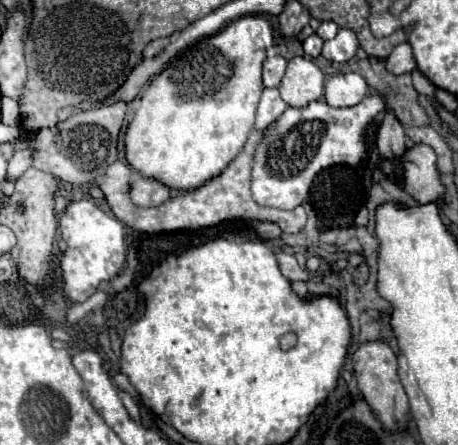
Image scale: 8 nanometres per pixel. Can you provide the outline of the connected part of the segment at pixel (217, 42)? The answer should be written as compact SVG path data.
M242 16L238 20L232 20L224 30L220 30L218 34L206 38L204 42L196 42L192 44L190 48L186 48L182 54L178 54L158 76L152 78L152 82L146 86L146 90L142 92L142 98L138 100L136 104L136 112L134 112L134 120L130 124L130 134L126 130L126 136L124 136L124 142L126 142L126 160L128 164L138 170L142 176L146 178L152 178L152 180L158 180L160 184L166 184L170 190L194 190L194 188L200 188L202 184L210 182L212 178L220 176L224 172L224 168L242 152L246 140L248 140L248 134L252 132L254 128L254 114L256 114L256 106L258 106L258 100L260 100L260 94L264 90L264 84L262 84L262 62L266 58L266 50L272 46L274 42L274 34L272 34L272 26L268 20L260 18L260 16Z

